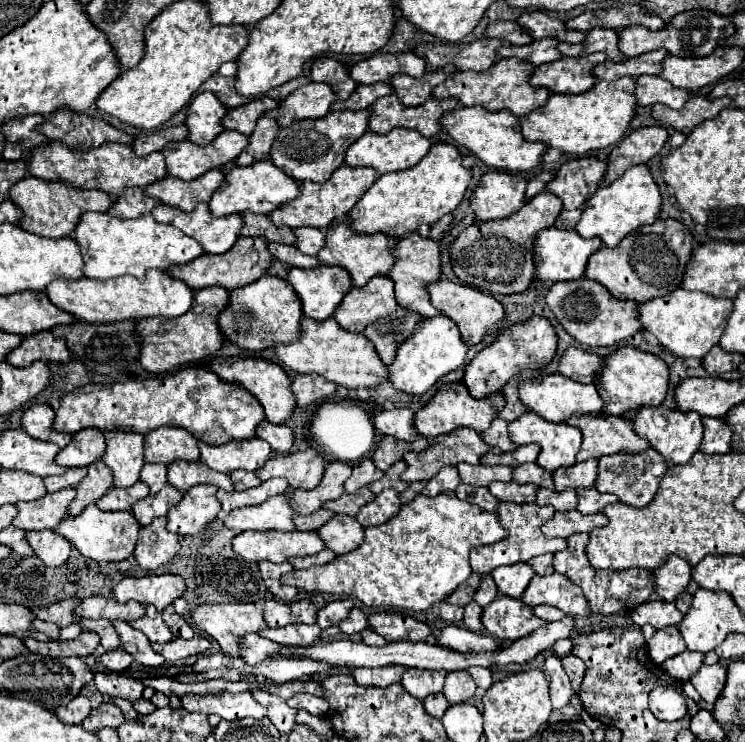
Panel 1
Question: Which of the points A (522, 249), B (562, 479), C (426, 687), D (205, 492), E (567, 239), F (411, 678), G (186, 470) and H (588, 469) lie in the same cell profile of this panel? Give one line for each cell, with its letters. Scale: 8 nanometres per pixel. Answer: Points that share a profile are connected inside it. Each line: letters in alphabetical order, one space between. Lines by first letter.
A
B H
C F
D
E
G

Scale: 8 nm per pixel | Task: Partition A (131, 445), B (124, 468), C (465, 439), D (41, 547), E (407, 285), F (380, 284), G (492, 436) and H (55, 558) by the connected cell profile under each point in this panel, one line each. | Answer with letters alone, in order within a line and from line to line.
A B
C
D H
E
F
G

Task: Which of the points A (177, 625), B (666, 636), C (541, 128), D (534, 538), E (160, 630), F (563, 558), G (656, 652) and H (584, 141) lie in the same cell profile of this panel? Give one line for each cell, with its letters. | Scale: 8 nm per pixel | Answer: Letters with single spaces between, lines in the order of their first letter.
A
B G
C H
D
E
F

